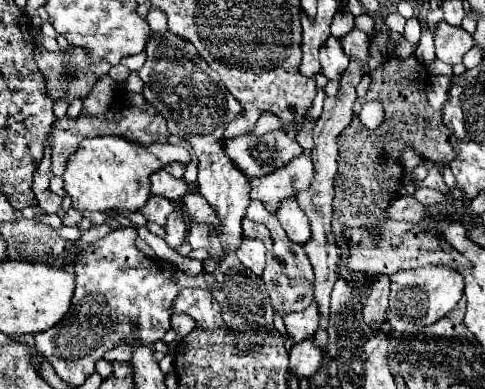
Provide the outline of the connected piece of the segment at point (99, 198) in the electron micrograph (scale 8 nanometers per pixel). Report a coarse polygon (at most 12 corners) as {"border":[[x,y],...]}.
{"border":[[82,139],[64,191],[76,211],[138,211],[150,175],[188,151]]}

